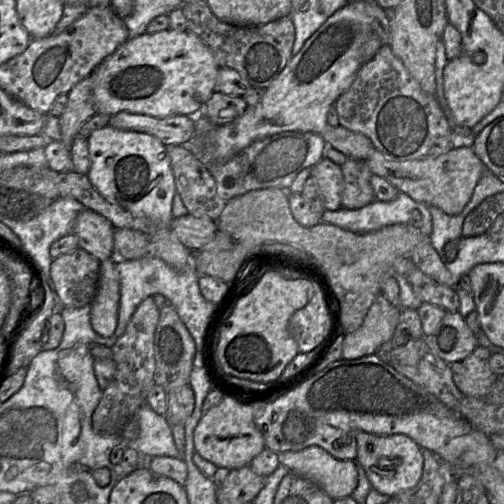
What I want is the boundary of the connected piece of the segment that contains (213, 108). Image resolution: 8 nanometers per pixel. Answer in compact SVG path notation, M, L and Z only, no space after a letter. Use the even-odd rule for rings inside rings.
M214 91L204 105L201 114L213 124L222 126L235 121L247 108L248 105L241 96L231 96Z

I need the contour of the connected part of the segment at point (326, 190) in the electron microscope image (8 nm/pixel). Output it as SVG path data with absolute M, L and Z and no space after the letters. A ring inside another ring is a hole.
M324 157L311 168L310 175L316 180L319 186L325 210L337 211L341 209L342 192L344 189L341 166Z

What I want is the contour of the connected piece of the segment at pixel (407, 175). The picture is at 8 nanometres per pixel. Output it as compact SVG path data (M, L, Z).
M456 146L438 157L407 161L395 161L374 150L365 163L372 174L385 178L399 192L409 195L417 202L435 206L448 215L459 214L464 209L486 169L472 146Z

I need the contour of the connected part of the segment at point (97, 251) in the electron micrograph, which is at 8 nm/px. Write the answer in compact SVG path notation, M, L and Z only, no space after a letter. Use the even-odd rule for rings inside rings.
M84 209L76 218L72 233L79 240L79 248L104 261L114 257L114 231L106 218Z

